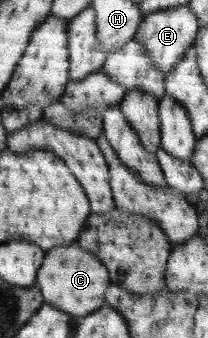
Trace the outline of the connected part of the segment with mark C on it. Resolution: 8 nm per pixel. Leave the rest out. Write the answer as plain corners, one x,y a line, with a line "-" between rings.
75,242
69,246
59,245
57,250
49,250
49,254
45,254
35,284
43,292
45,303
56,306
75,319
81,319
107,302
111,276
108,274
108,267
100,259

